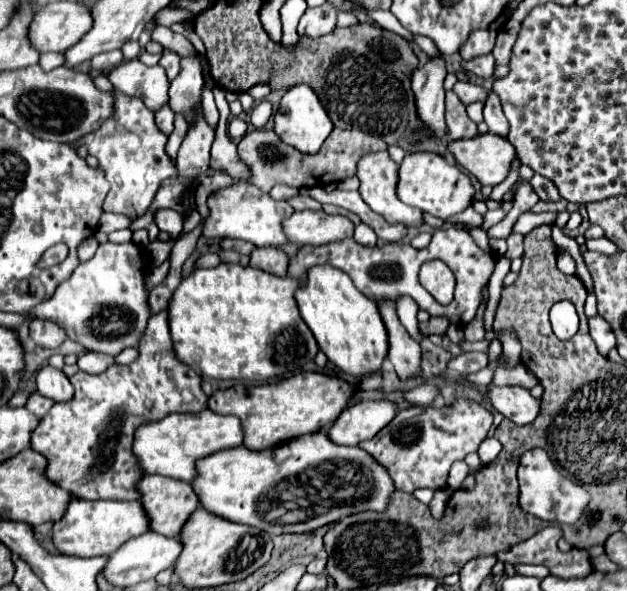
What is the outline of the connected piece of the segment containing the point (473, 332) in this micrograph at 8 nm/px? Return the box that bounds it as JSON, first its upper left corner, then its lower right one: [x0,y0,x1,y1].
[464,290,488,342]

